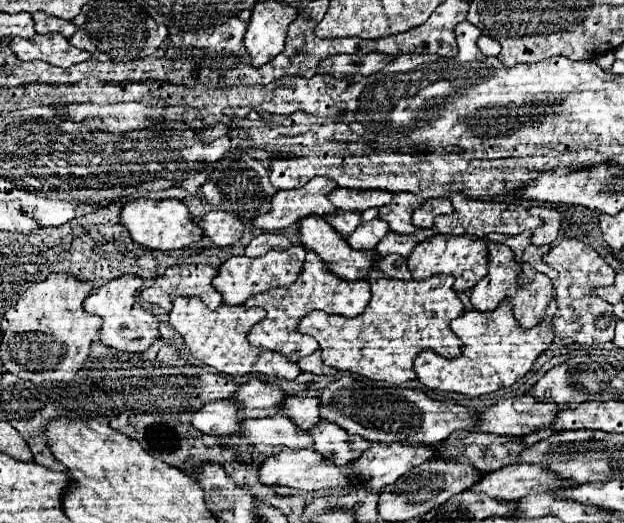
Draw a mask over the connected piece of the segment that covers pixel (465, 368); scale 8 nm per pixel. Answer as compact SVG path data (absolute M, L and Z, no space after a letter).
M502 301L500 307L490 313L466 311L462 317L452 321L452 331L464 343L462 357L444 359L428 349L416 357L414 369L418 379L428 389L456 391L468 397L480 397L486 393L494 393L502 387L514 385L518 377L530 373L538 355L544 353L554 339L554 327L546 323L538 323L532 329L522 329L520 323L514 319L512 303L508 301Z

